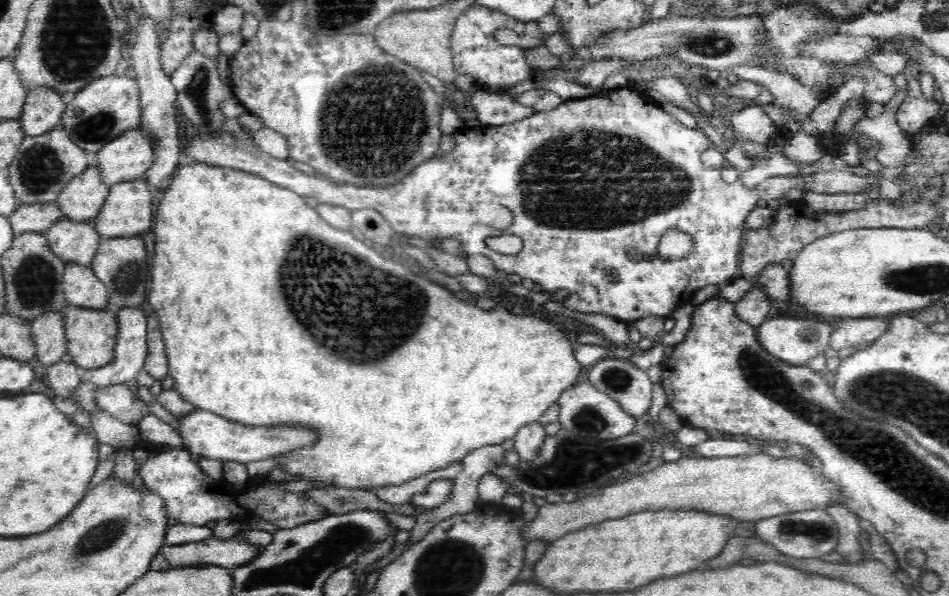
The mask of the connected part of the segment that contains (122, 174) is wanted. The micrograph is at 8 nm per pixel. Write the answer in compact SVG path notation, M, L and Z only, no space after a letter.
M139 128L124 132L97 153L95 166L106 187L141 178L153 163L153 143Z

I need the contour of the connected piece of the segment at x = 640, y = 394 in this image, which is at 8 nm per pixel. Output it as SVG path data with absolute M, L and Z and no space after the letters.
M604 358L589 372L589 382L613 398L626 413L639 419L652 406L652 386L648 371L628 359Z

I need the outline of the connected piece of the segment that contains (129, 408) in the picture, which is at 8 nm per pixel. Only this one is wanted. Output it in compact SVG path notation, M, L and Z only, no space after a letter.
M124 383L106 385L96 389L94 400L100 411L108 412L109 415L127 425L138 426L141 418L156 416L174 429L179 426L179 418L174 417L157 400L145 403Z

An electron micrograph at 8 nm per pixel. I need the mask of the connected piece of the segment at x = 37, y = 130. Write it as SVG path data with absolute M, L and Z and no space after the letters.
M44 87L31 91L19 118L25 136L42 136L60 126L68 98Z

